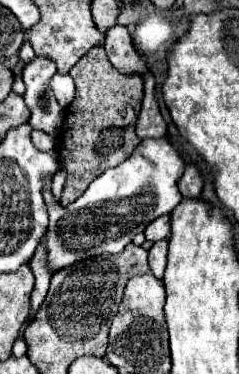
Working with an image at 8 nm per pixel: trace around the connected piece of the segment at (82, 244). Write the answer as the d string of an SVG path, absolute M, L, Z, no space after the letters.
M166 137L162 139L146 139L142 141L140 147L136 147L136 151L132 153L132 157L128 157L124 163L106 169L102 175L98 175L90 187L68 207L56 203L52 199L52 195L44 197L46 199L46 207L48 207L48 231L46 231L46 263L48 269L52 273L70 267L82 259L88 259L92 255L102 255L102 253L110 253L110 255L118 255L128 243L132 243L132 237L142 233L146 229L146 225L150 221L154 221L156 217L170 213L180 201L182 195L178 193L178 177L182 175L184 169L184 161L180 157L180 153L168 143Z

